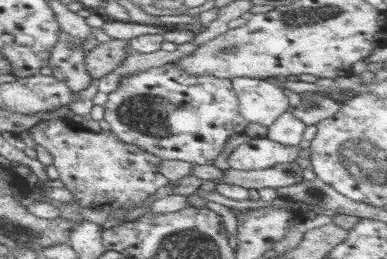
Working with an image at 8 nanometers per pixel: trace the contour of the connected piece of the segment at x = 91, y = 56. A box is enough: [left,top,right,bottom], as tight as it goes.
[83,39,127,83]

